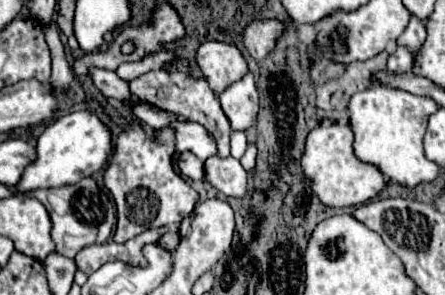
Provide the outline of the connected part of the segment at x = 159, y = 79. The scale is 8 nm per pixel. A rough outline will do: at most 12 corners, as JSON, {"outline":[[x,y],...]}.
{"outline":[[157,70],[133,94],[203,124],[229,156],[231,128],[203,78]]}

